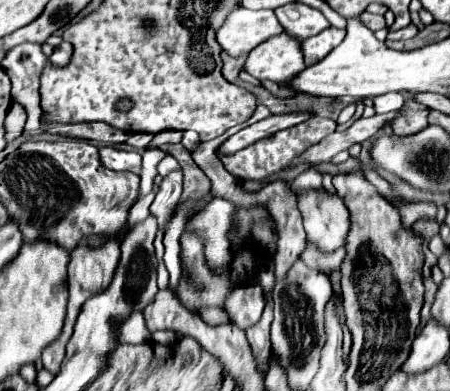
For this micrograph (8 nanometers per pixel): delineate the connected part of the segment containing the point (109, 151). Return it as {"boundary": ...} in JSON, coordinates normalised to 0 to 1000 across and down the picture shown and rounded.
{"boundary":[[[218,376],[218,396],[222,396],[227,427],[236,427],[236,432],[293,437],[293,442],[311,437],[316,402],[302,386],[276,386],[276,381],[258,381],[258,376]]]}

